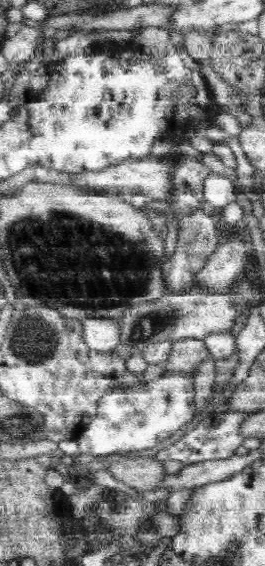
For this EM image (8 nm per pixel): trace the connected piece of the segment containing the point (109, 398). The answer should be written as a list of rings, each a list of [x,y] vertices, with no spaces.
[[[184,369],[165,370],[149,382],[143,380],[142,374],[138,375],[131,387],[109,387],[99,397],[95,417],[76,439],[81,454],[101,457],[153,449],[193,420],[196,415],[193,372]]]

